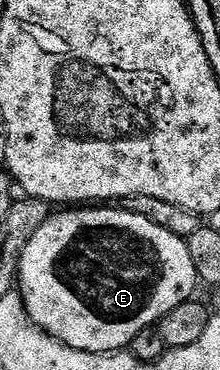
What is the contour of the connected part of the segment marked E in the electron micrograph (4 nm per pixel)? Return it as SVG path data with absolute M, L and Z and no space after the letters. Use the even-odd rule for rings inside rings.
M75 206L70 210L56 212L59 212L56 216L55 213L48 215L23 247L23 253L17 261L17 292L23 295L21 303L27 312L28 320L65 346L82 352L109 353L130 349L133 338L137 338L141 330L158 325L159 319L169 314L169 310L181 306L196 295L195 284L200 283L199 271L193 266L193 254L189 254L189 246L184 237L164 230L161 226L157 226L157 222L149 222L149 218L141 218L141 214L133 214L122 206Z

